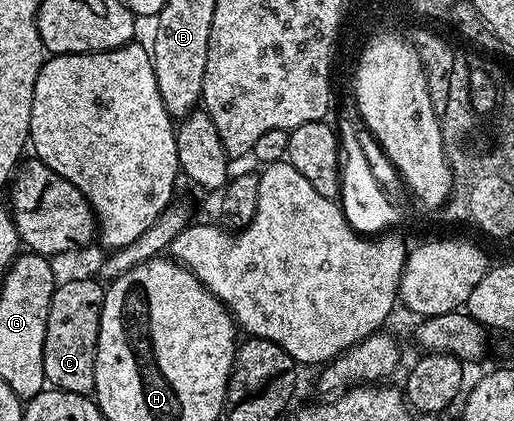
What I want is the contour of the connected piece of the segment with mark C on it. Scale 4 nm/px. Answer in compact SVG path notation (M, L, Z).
M98 278L71 279L68 283L60 282L53 293L53 301L49 305L49 321L45 325L45 349L43 350L43 377L54 390L68 391L78 395L90 396L95 390L95 358L97 357L97 345L99 344L99 322L101 321L101 309L103 308L103 293L105 287Z

